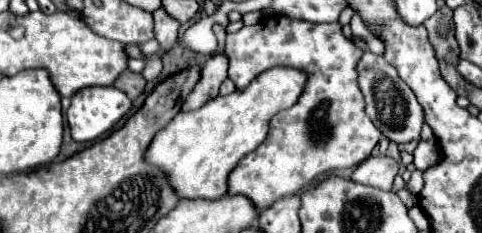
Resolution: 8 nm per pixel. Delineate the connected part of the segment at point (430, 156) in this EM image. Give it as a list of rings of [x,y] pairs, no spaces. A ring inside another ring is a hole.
[[[431,138],[431,140],[421,140],[419,146],[415,148],[413,152],[413,164],[419,168],[419,170],[427,170],[429,166],[433,166],[435,162],[441,160],[441,150],[437,146],[437,140]]]

